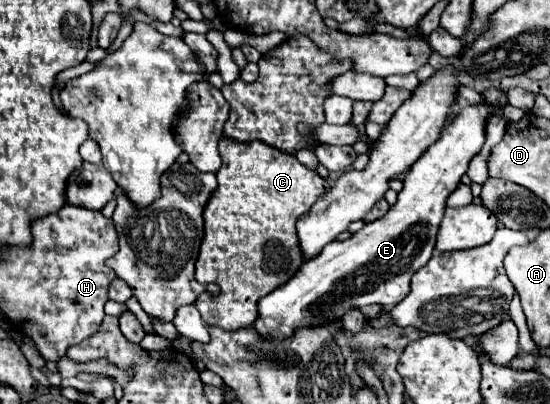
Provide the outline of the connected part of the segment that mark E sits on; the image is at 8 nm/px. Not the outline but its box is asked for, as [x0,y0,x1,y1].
[252,103,490,341]

